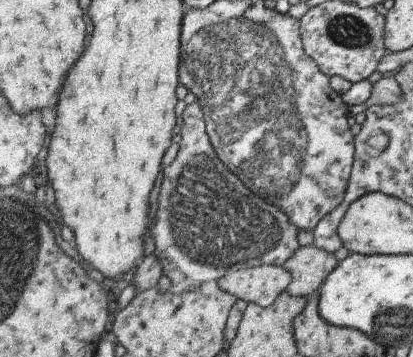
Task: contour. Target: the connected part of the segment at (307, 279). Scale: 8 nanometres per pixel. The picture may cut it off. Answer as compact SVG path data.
M317 245L299 246L283 265L292 272L292 283L287 293L305 298L313 295L337 267L337 261L334 253L319 249Z

